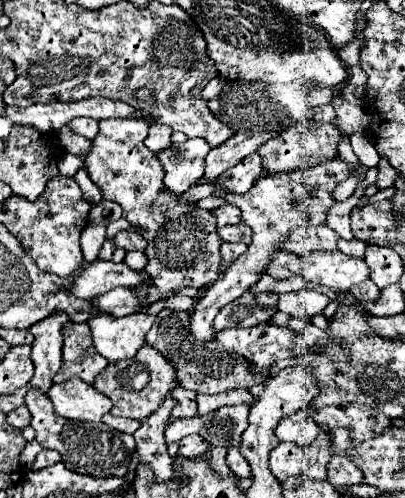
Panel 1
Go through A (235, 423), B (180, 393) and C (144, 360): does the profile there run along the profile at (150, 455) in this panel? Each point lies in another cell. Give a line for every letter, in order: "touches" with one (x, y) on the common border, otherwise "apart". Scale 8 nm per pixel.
A: touches (163, 433)
B: touches (171, 408)
C: touches (157, 409)

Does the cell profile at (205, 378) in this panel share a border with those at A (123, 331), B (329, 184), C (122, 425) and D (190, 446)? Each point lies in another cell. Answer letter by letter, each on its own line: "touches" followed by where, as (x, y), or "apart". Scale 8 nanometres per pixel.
A: touches (150, 329)
B: touches (194, 334)
C: apart
D: apart

